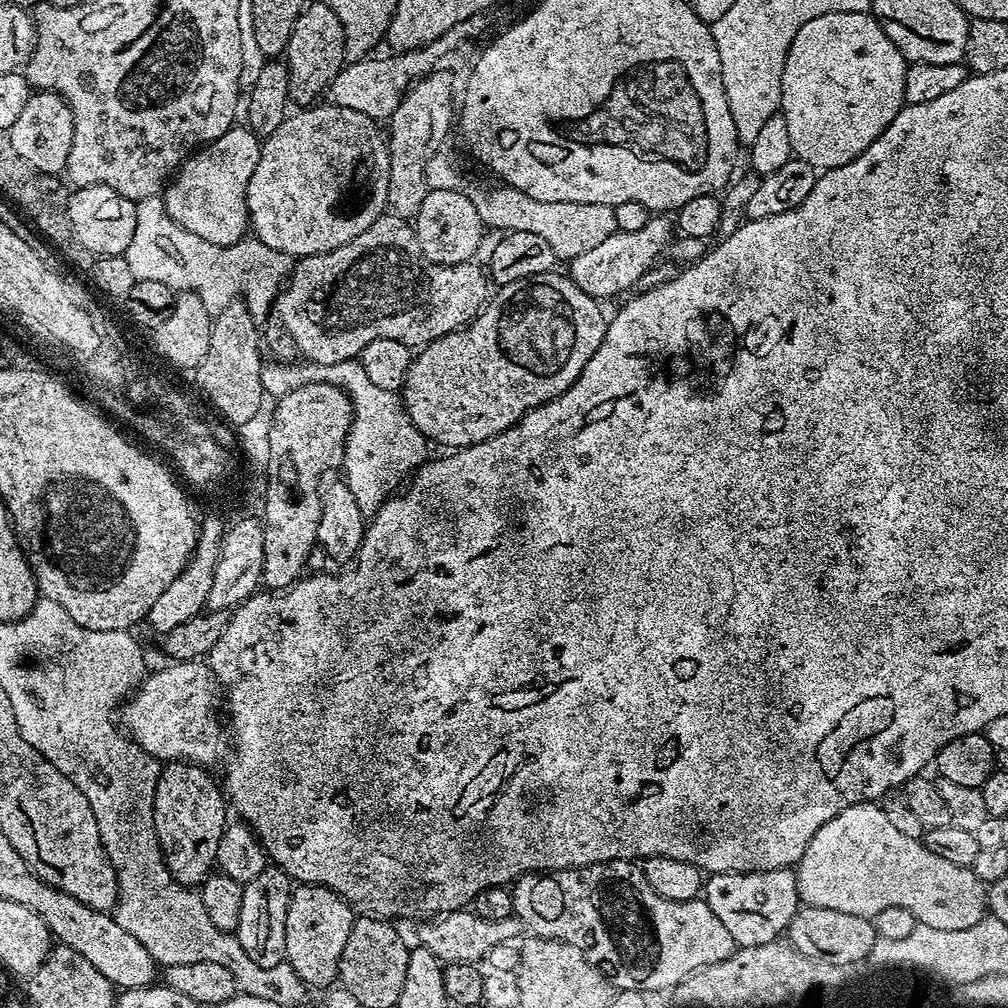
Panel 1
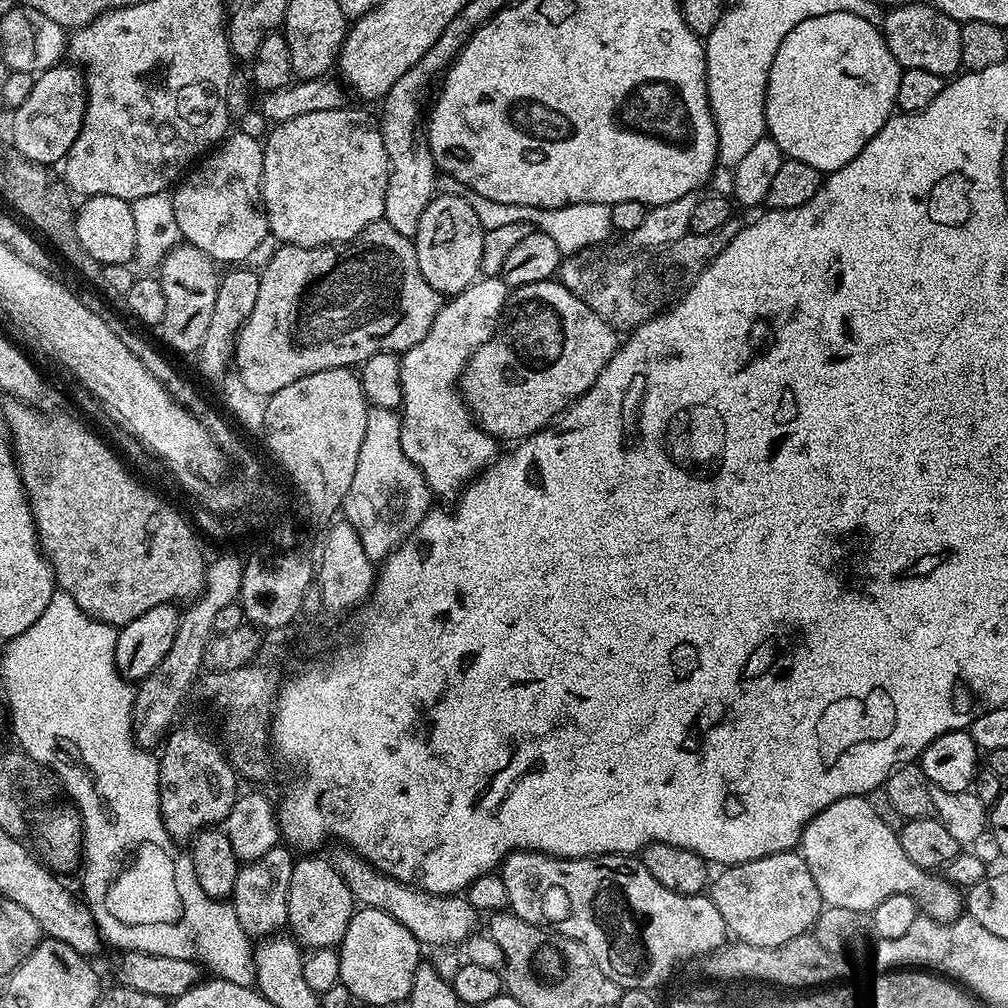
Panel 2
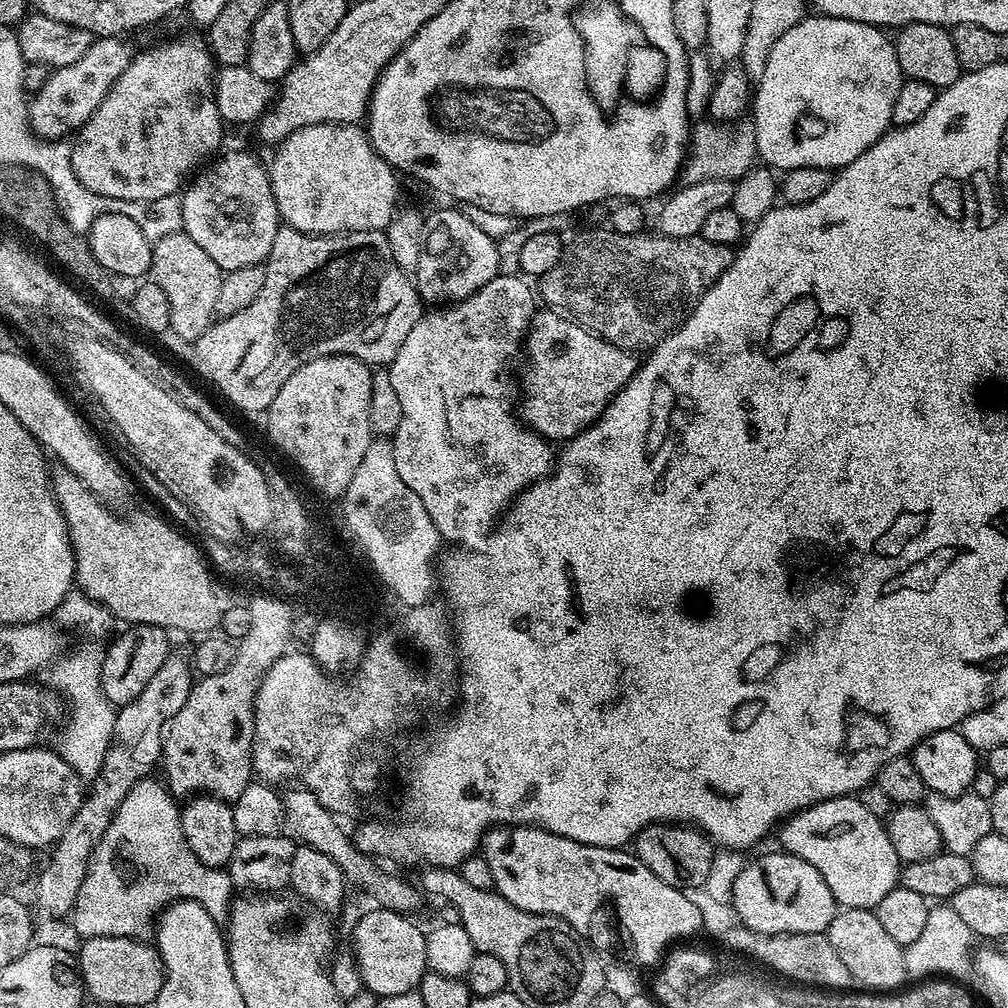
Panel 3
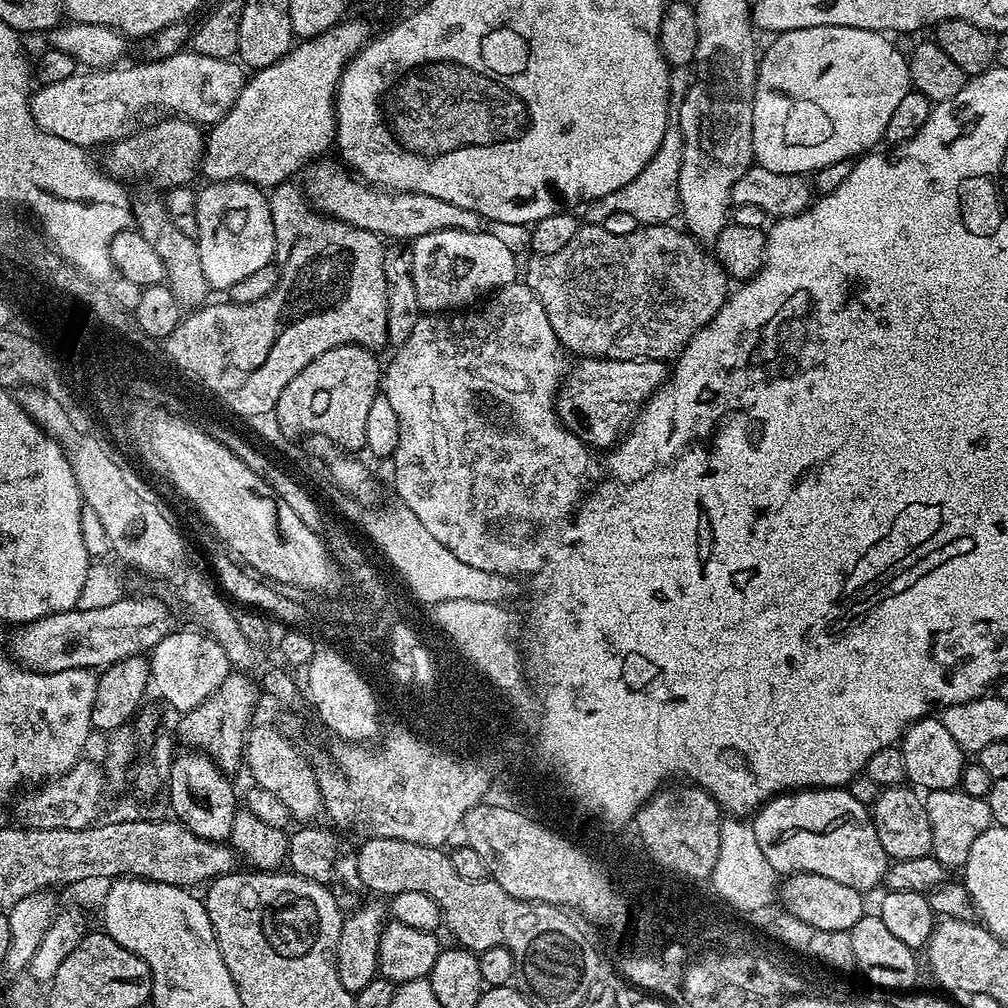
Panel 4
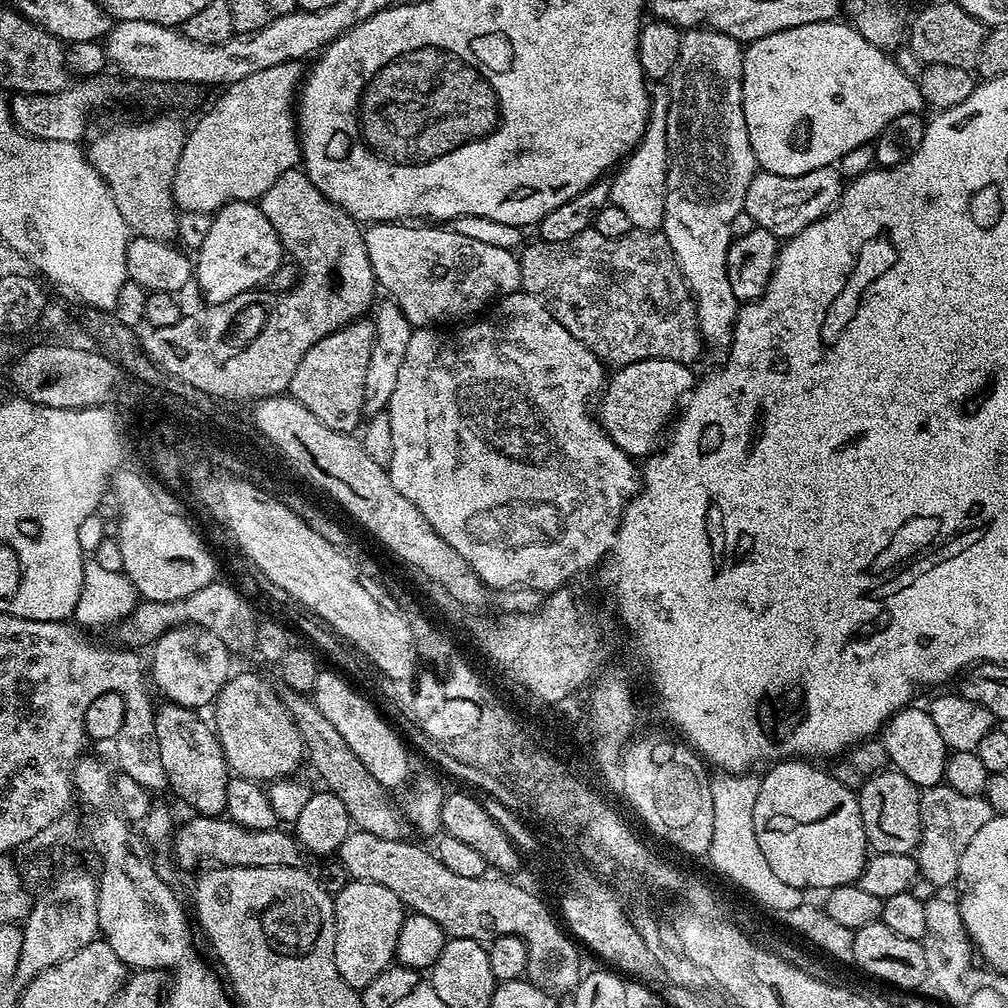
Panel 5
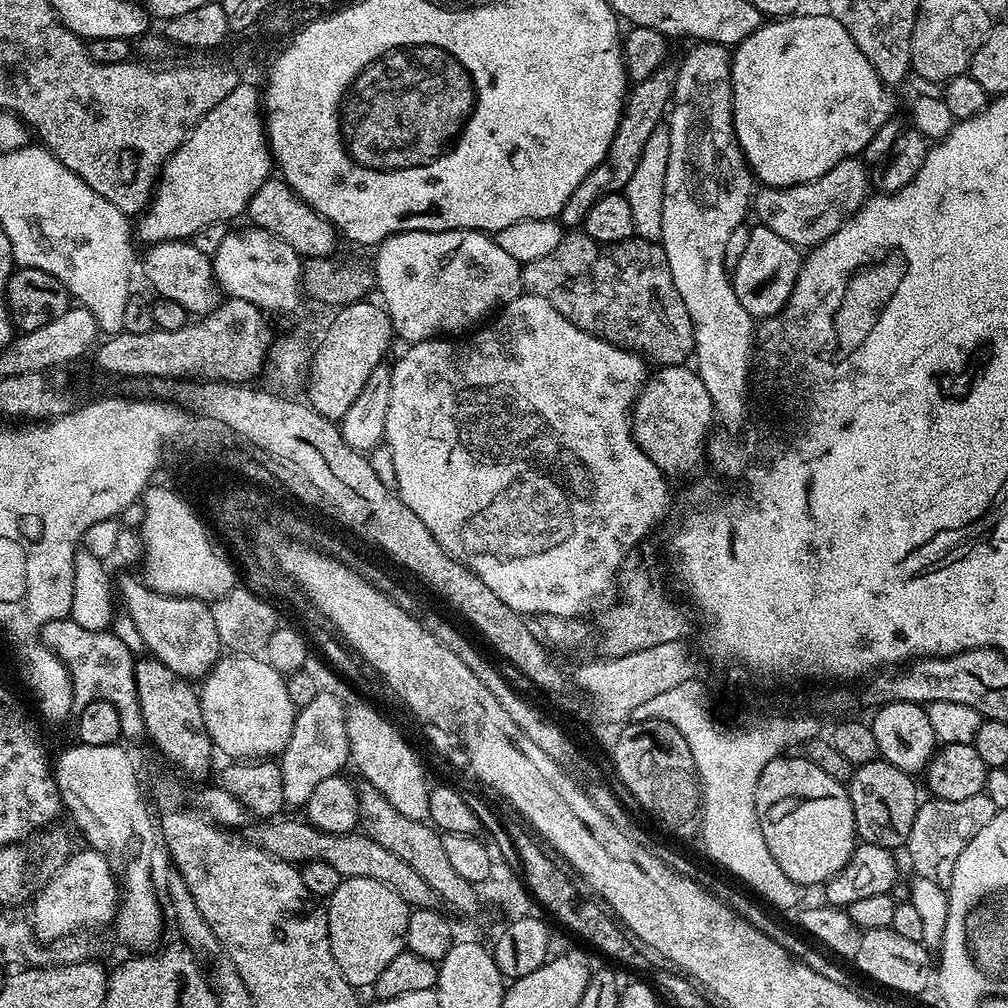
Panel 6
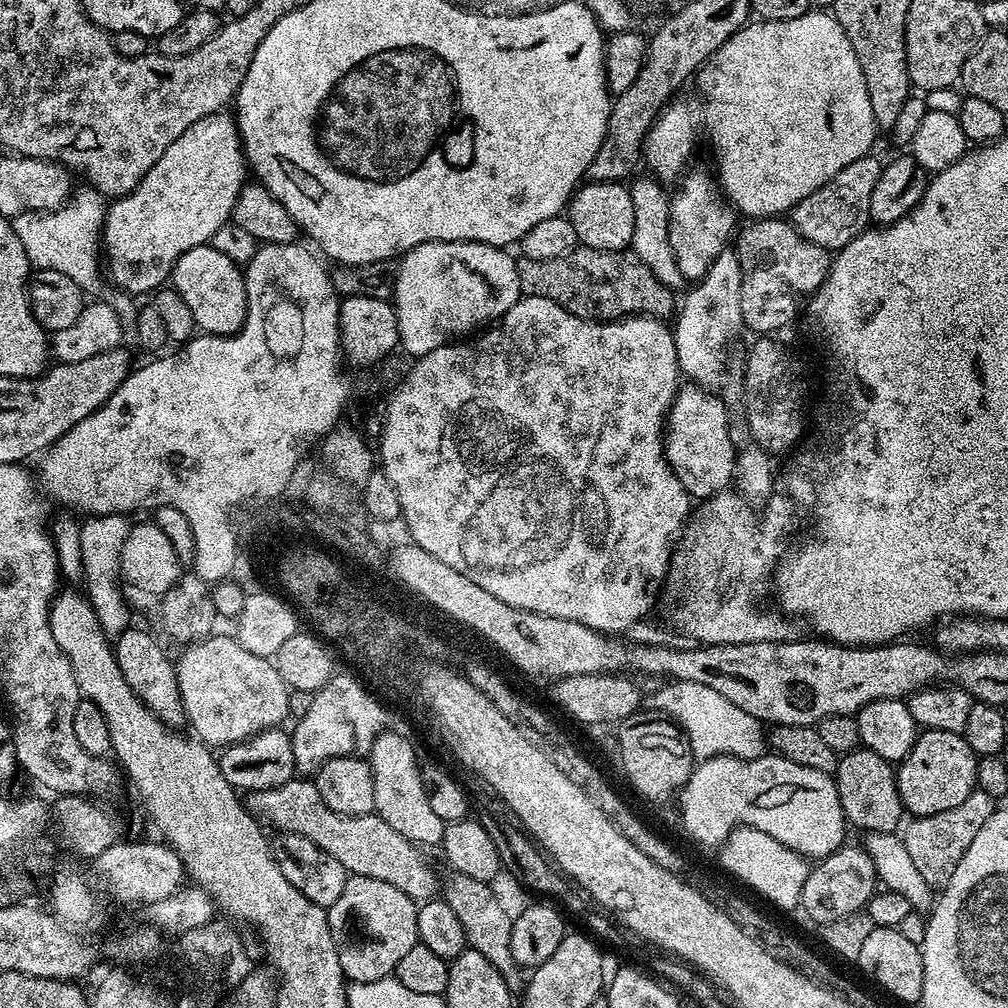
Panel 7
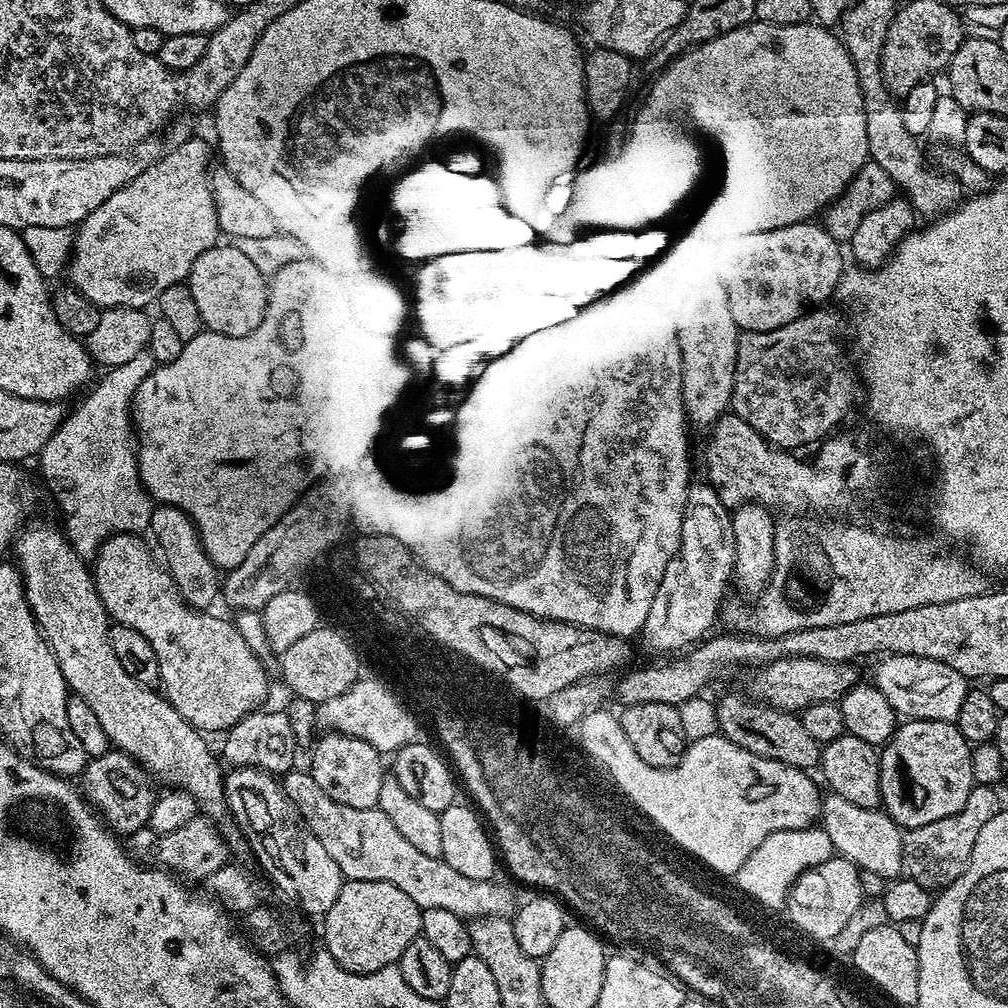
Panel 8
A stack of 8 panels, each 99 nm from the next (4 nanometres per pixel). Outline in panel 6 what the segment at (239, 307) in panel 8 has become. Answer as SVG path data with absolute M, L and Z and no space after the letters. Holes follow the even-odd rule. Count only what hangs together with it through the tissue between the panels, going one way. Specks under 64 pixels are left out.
M164 240L153 244L144 256L144 276L157 297L178 302L193 317L205 316L222 303L222 289L212 272L212 257L202 254L188 240Z

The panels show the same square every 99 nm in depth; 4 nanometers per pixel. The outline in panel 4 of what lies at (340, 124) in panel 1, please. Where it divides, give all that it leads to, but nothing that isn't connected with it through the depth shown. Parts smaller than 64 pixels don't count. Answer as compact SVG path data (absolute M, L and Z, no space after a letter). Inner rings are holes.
M328 158L317 159L307 169L308 177L302 180L302 187L312 207L325 216L370 230L381 238L389 236L392 242L411 242L422 234L434 234L438 230L478 232L485 227L484 217L474 210L462 210L462 206L454 206L454 202L442 198L430 198L430 194L394 192L375 187L353 174L343 163L324 159Z

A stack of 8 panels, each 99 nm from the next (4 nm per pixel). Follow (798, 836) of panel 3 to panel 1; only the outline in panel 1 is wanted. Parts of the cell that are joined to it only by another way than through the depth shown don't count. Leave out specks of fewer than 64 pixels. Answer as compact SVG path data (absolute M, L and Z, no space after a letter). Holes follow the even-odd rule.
M879 803L855 804L842 814L830 818L806 846L799 864L794 868L800 899L809 908L842 910L842 914L858 914L874 918L889 906L902 906L910 910L917 924L935 929L963 930L972 927L986 915L986 885L973 874L971 868L954 866L914 838L906 838L882 814Z

